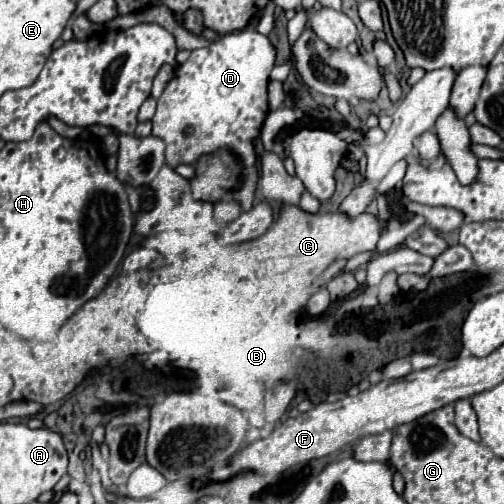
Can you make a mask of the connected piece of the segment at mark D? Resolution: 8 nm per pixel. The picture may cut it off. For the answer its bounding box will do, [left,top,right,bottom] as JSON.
[152,30,276,212]

